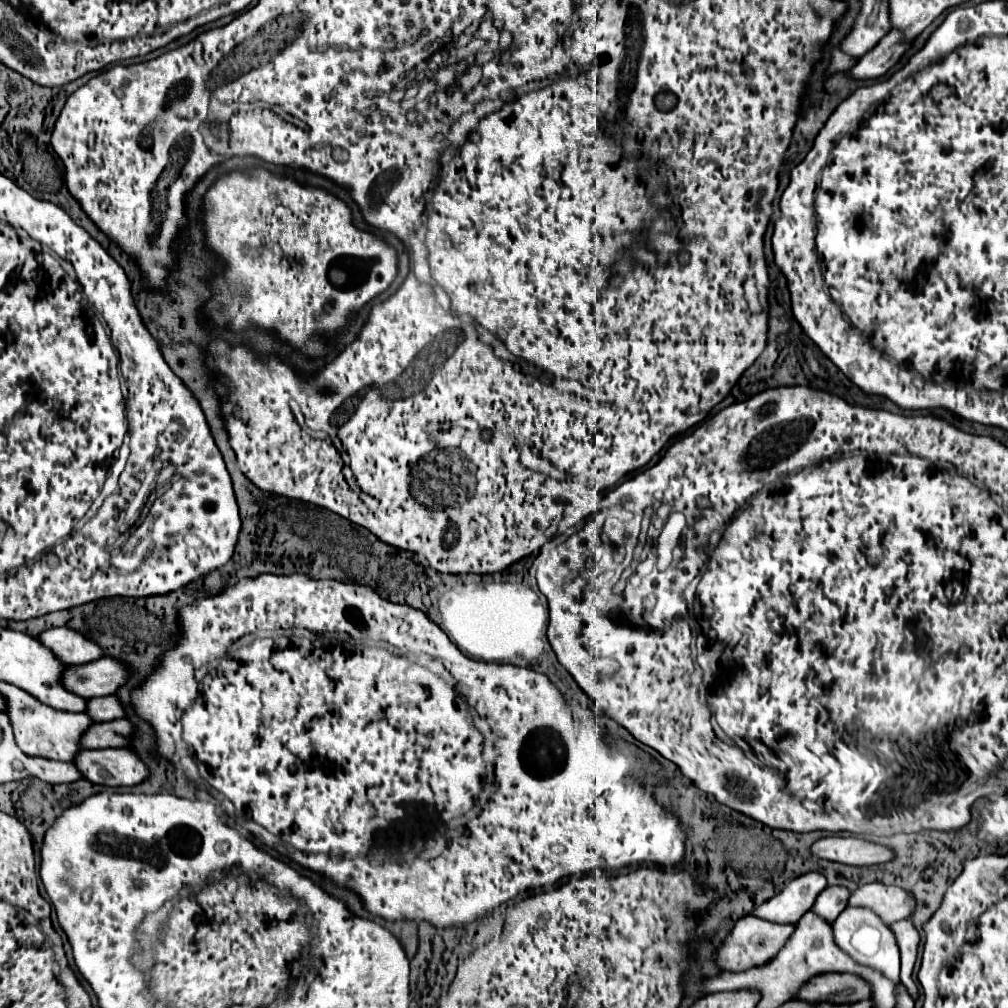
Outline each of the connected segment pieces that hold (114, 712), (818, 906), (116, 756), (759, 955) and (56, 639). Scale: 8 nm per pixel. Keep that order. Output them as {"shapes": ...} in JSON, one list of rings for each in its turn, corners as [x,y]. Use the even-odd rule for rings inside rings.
{"shapes":[[[[117,695],[89,699],[87,713],[89,713],[91,719],[95,719],[97,723],[101,723],[101,721],[113,721],[113,719],[123,719],[123,717],[125,717],[125,711],[123,711],[123,707],[121,707]]],[[[827,887],[815,901],[813,905],[813,913],[819,913],[821,917],[825,917],[827,923],[833,923],[839,913],[847,907],[847,901],[851,897],[851,891],[847,887]]],[[[83,749],[75,763],[85,779],[107,787],[133,787],[151,775],[149,767],[131,749]]],[[[747,915],[747,917],[739,919],[735,923],[735,927],[731,929],[731,933],[725,939],[723,947],[715,955],[715,961],[717,961],[719,967],[723,967],[727,971],[747,971],[747,969],[753,969],[753,967],[767,965],[783,949],[783,945],[787,943],[787,939],[791,937],[793,931],[795,931],[793,925],[771,923],[771,921],[759,919],[755,915]]],[[[69,627],[49,629],[41,633],[39,641],[49,649],[55,649],[63,661],[97,661],[105,655],[105,651],[95,641],[89,641],[85,635]]]]}

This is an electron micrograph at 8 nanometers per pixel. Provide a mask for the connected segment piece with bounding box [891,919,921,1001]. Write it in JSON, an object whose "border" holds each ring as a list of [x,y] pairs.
{"border":[[[909,919],[893,923],[891,931],[895,933],[895,937],[899,941],[899,949],[901,949],[901,983],[907,987],[911,999],[917,1001],[919,991],[917,991],[913,979],[911,979],[911,973],[913,973],[913,967],[915,967],[915,961],[917,961],[917,949],[919,949],[921,935]]]}

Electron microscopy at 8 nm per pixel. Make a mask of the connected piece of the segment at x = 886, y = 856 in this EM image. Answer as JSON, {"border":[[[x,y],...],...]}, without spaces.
{"border":[[[825,837],[811,847],[811,853],[843,865],[881,865],[895,859],[891,849],[859,837]]]}

